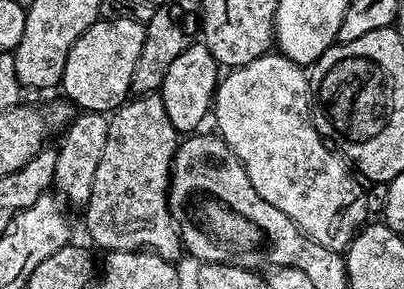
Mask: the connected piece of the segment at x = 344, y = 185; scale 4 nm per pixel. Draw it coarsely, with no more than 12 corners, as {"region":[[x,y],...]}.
{"region":[[265,54],[217,83],[254,190],[343,253],[370,213],[312,122],[309,73]]}

